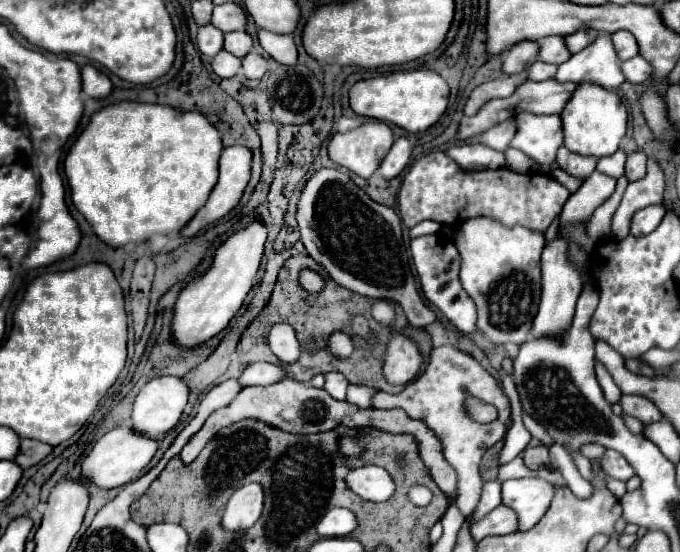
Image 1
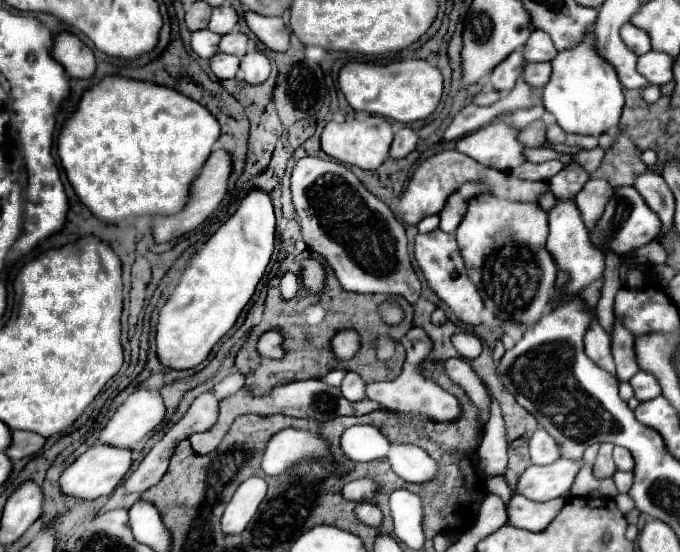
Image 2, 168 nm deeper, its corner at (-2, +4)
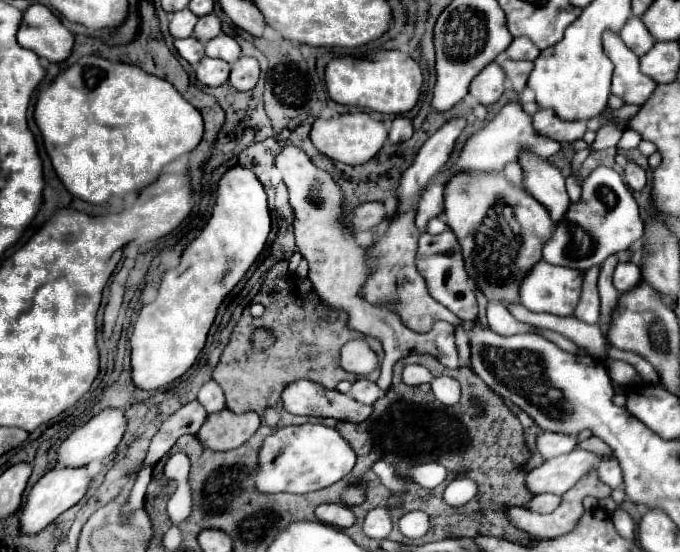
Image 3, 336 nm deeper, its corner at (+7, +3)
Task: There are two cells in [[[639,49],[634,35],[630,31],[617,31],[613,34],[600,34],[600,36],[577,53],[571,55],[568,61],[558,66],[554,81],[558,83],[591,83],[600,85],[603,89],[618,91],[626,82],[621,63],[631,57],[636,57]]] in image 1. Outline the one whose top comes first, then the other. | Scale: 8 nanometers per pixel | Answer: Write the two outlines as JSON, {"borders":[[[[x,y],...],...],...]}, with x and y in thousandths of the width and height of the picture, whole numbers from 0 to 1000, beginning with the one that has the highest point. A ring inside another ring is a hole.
{"borders":[[[[907,56],[897,62],[897,71],[903,82],[906,100],[913,112],[928,107],[928,103],[935,103],[940,94],[937,74],[926,56]]],[[[882,62],[872,78],[841,98],[835,111],[821,120],[815,147],[869,150],[882,154],[887,161],[909,165],[921,149],[913,129],[913,114],[897,62]]]]}

